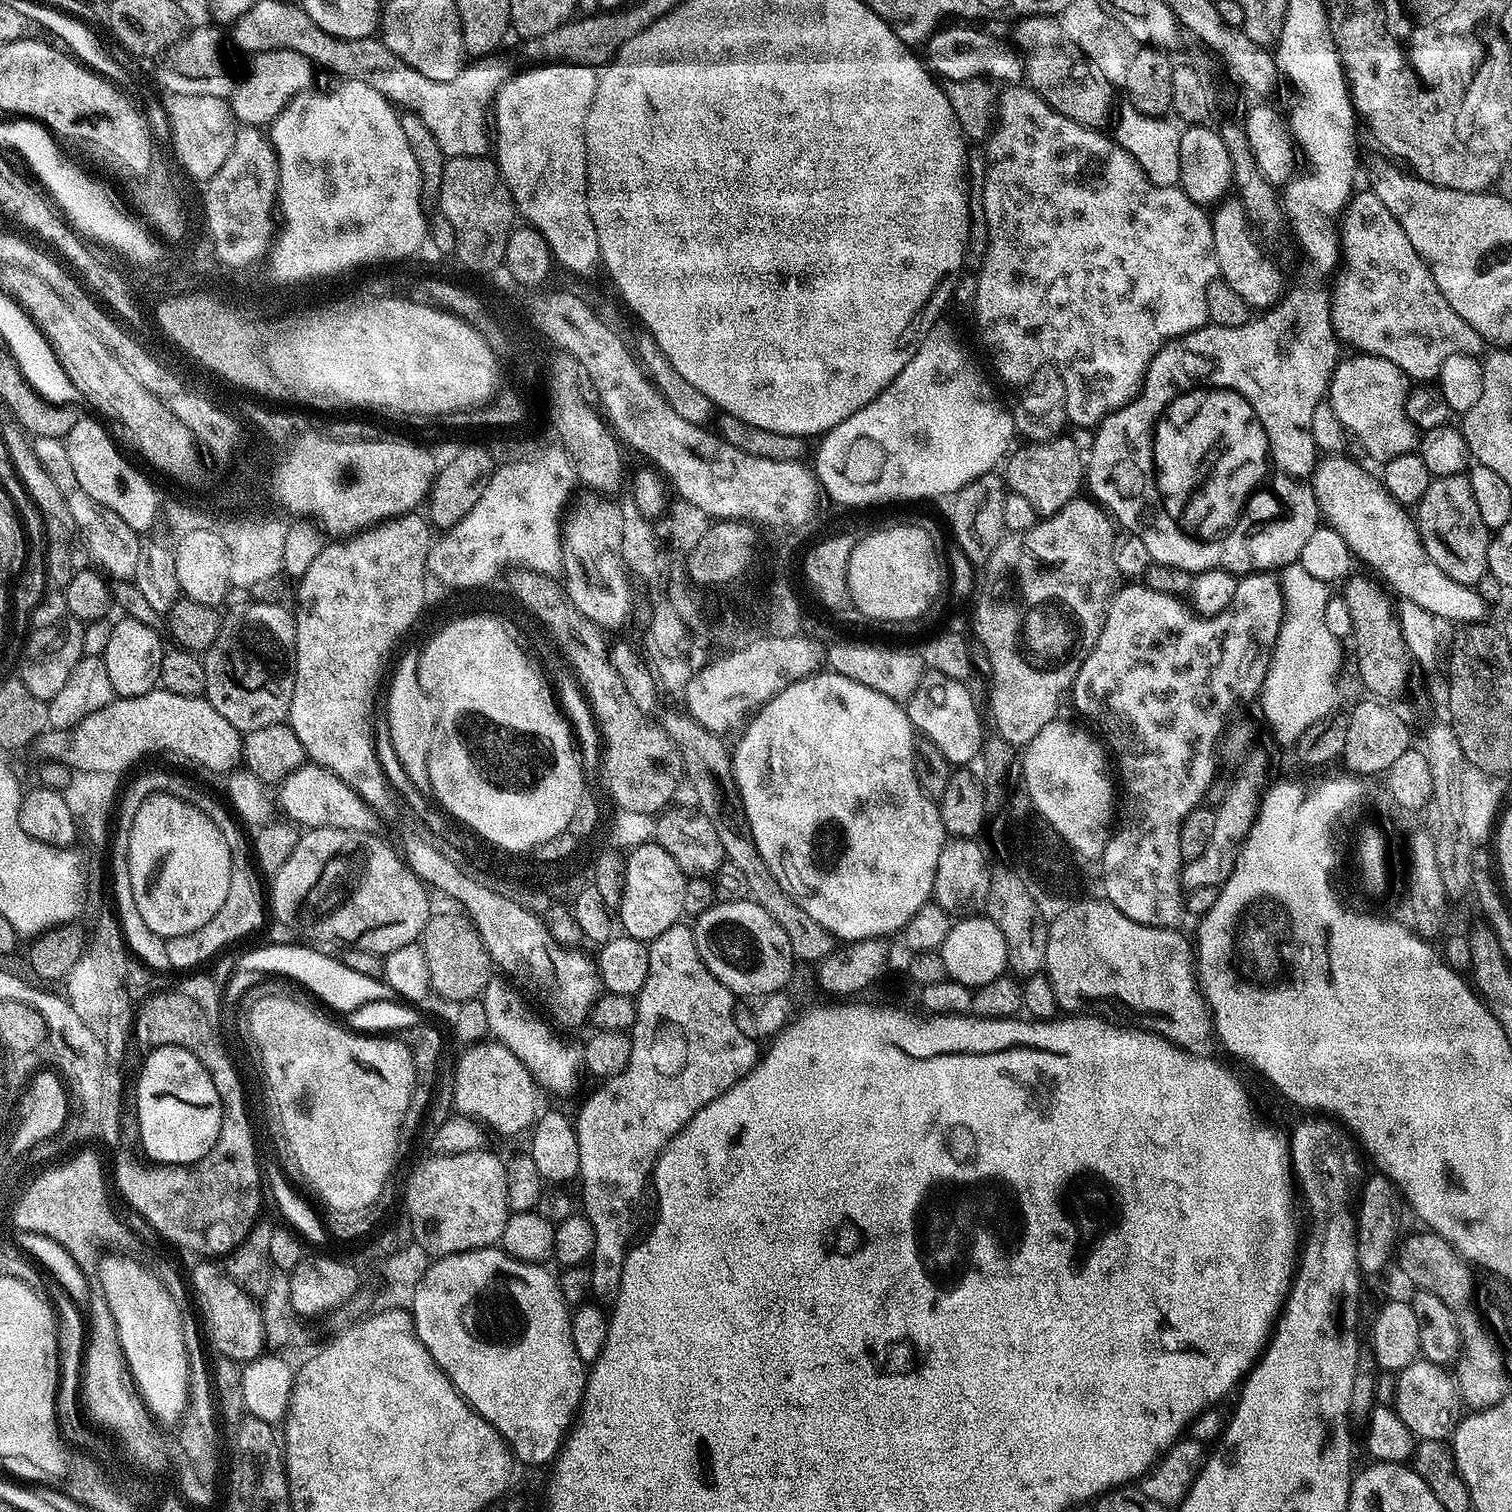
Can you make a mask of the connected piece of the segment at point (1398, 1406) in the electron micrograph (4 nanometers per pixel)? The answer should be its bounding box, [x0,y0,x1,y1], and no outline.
[1394,1358,1462,1441]

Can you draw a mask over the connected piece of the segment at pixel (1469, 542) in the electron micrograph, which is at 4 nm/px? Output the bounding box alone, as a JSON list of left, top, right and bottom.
[1414,472,1490,586]

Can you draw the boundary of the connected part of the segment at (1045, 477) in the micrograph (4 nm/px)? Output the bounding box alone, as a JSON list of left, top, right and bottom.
[1002,434,1086,517]

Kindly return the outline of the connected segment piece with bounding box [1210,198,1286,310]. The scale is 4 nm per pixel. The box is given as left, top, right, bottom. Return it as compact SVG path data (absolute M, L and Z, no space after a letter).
M1224 198L1215 205L1214 210L1216 213L1213 211L1210 219L1214 234L1214 254L1220 271L1219 279L1237 291L1249 308L1271 308L1285 291L1286 283L1284 284L1284 276L1280 273L1279 266L1260 249L1261 241L1248 220L1243 202L1239 198Z

